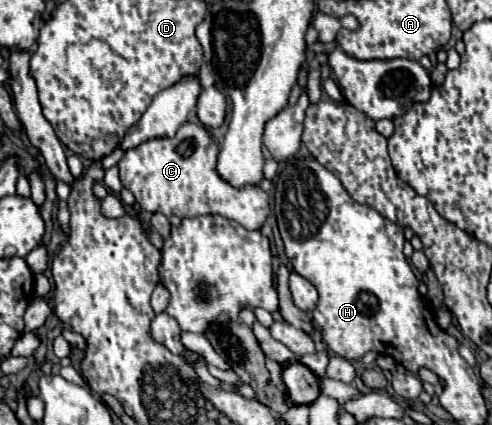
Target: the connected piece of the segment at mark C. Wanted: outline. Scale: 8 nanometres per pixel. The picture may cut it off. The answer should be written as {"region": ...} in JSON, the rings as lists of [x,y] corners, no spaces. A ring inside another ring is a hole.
{"region":[[[183,124],[173,138],[161,138],[161,140],[149,140],[141,144],[139,148],[127,150],[125,156],[119,162],[119,172],[121,172],[121,184],[133,192],[135,200],[139,206],[147,212],[161,212],[165,216],[179,216],[179,218],[189,218],[189,216],[199,216],[199,214],[221,214],[225,218],[231,218],[245,226],[247,230],[259,230],[261,224],[265,222],[269,214],[269,198],[259,186],[247,186],[247,188],[233,188],[215,170],[215,160],[219,154],[219,146],[215,138],[201,126],[201,124]]]}

